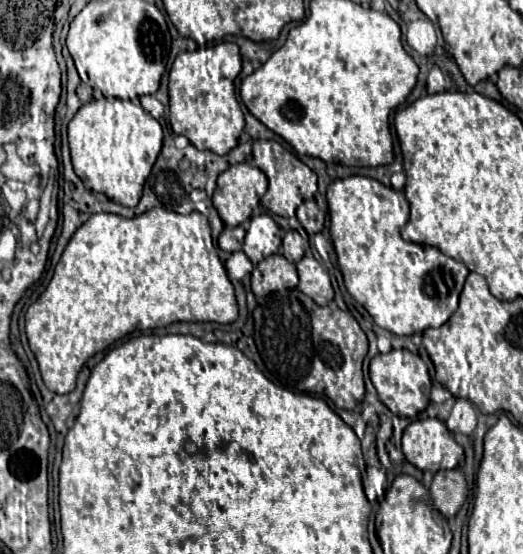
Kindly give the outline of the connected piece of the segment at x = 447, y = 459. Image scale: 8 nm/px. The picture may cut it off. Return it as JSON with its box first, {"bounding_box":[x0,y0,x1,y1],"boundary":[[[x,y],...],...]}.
{"bounding_box":[403,419,463,473],"boundary":[[[417,419],[403,431],[403,455],[421,471],[437,473],[463,465],[463,447],[439,419]]]}

